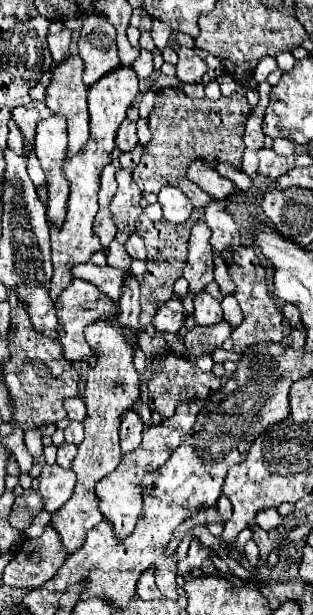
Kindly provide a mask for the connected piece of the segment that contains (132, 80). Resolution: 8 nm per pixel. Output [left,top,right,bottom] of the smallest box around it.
[49,67,137,301]

